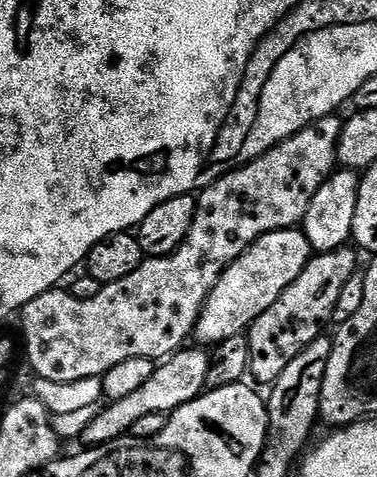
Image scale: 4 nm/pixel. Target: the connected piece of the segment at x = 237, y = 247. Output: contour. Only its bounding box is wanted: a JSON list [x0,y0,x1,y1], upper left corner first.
[21,115,344,383]

